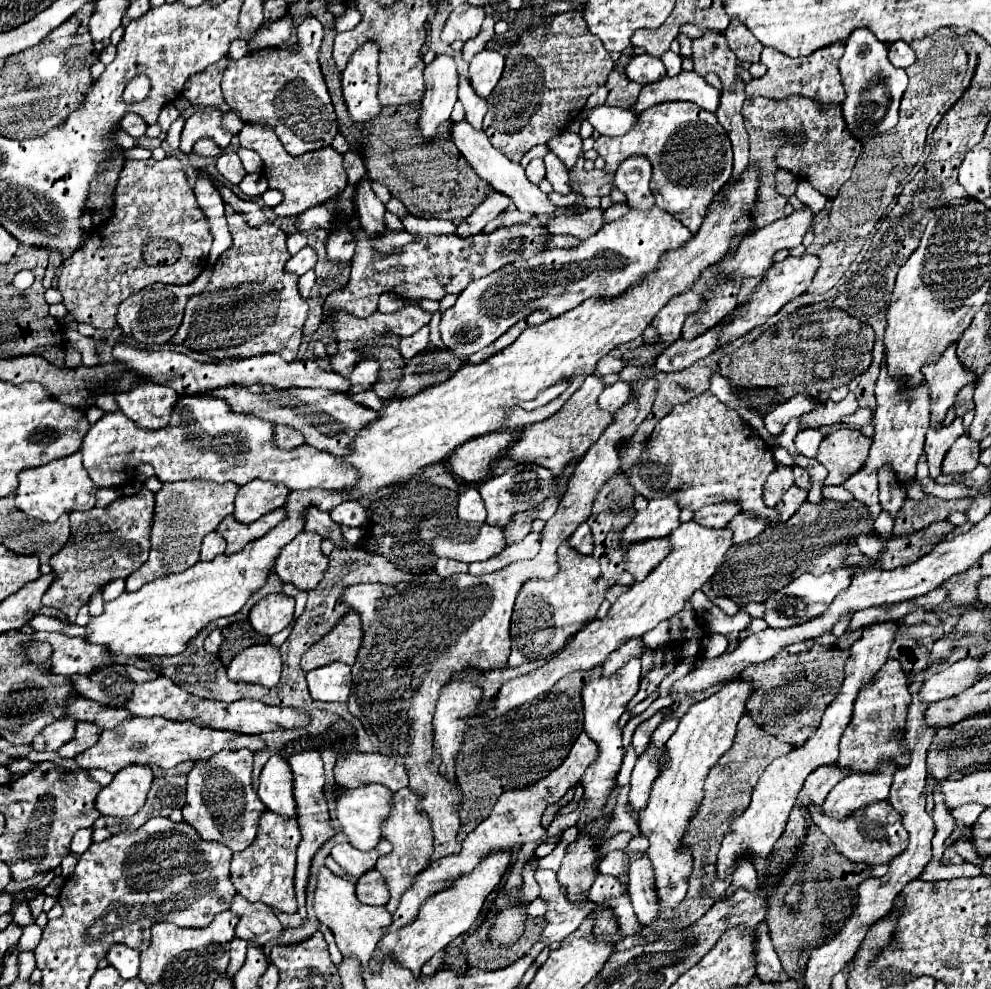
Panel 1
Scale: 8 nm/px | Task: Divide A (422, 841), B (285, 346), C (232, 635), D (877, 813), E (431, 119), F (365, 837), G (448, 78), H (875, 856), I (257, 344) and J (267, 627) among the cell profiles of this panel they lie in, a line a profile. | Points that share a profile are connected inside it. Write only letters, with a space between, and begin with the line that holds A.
A
B I
C
D H
E G
F
J

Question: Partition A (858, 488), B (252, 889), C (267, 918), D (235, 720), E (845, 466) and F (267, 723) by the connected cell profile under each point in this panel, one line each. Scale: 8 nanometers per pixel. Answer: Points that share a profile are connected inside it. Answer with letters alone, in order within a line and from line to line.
A
B
C
D F
E

